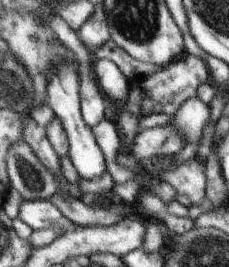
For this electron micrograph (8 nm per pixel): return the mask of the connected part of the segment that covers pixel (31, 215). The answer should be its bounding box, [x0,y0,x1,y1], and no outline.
[19,199,75,231]

